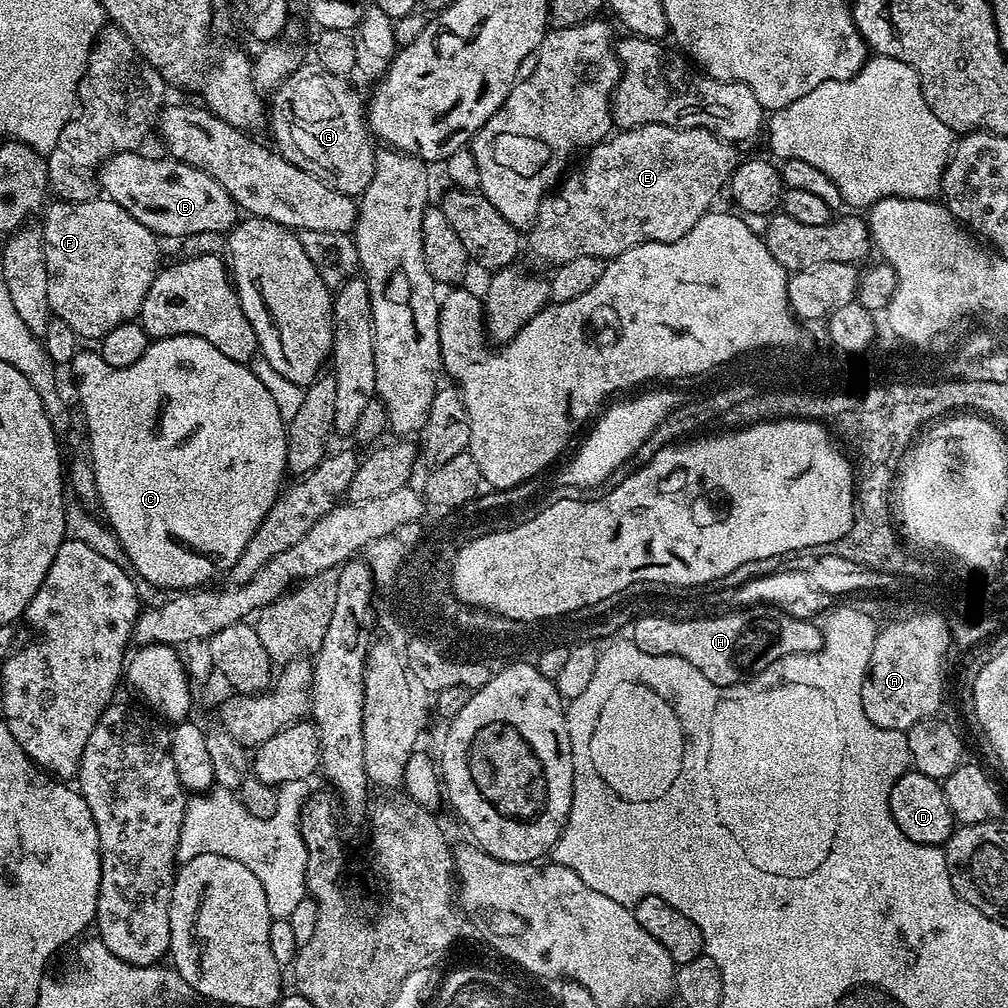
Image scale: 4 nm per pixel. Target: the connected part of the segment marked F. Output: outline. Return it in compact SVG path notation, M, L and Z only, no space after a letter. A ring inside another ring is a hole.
M107 198L83 200L77 204L71 202L52 202L52 205L48 208L48 213L44 216L42 231L44 233L44 262L46 264L46 294L48 295L48 306L51 315L55 319L66 322L66 326L70 326L70 330L74 330L77 337L84 339L85 336L86 339L96 342L99 341L101 336L104 336L110 330L114 330L114 326L122 326L123 324L135 321L139 317L142 302L154 282L156 273L162 267L162 261L160 261L161 241L155 232L152 232L146 226L142 226L142 222L138 222L138 218L134 218L125 208L118 206L118 202Z

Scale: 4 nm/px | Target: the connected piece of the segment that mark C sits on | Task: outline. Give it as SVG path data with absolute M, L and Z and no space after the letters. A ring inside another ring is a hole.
M166 336L149 343L146 354L134 362L134 366L115 368L102 362L99 351L77 351L72 359L70 371L76 375L76 392L80 395L80 408L84 411L84 424L88 427L88 448L92 451L90 463L94 470L96 500L104 511L103 519L107 527L118 538L122 550L126 550L131 571L141 581L153 584L156 588L176 588L172 590L195 590L213 583L215 576L228 574L239 556L246 550L250 538L254 537L259 524L281 494L285 483L288 459L288 429L274 398L266 391L266 386L254 378L251 367L234 362L222 354L206 338L197 336Z

